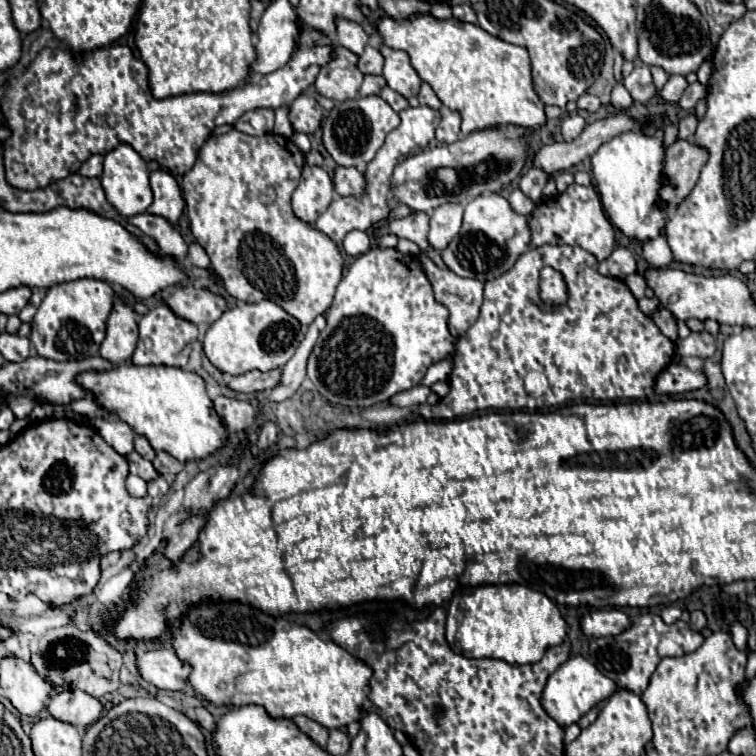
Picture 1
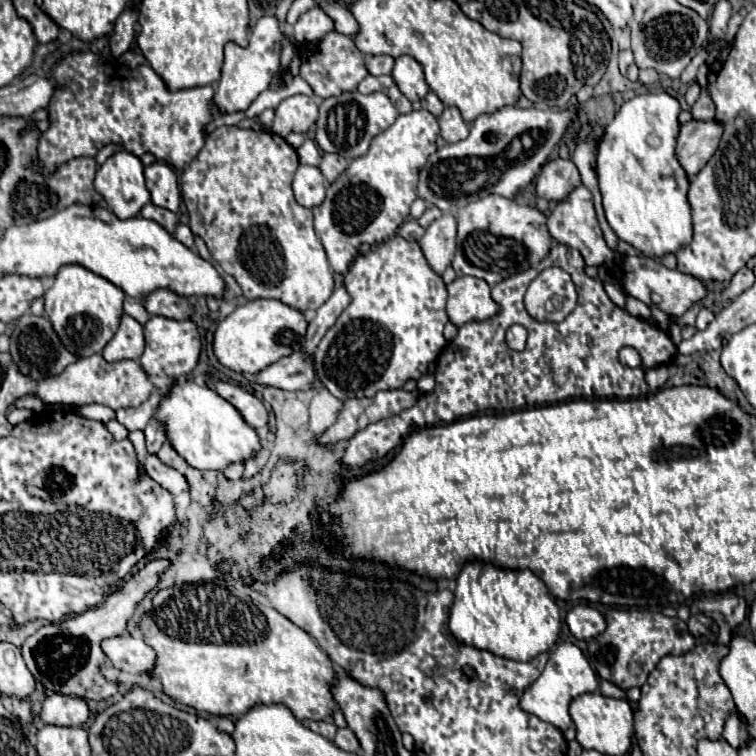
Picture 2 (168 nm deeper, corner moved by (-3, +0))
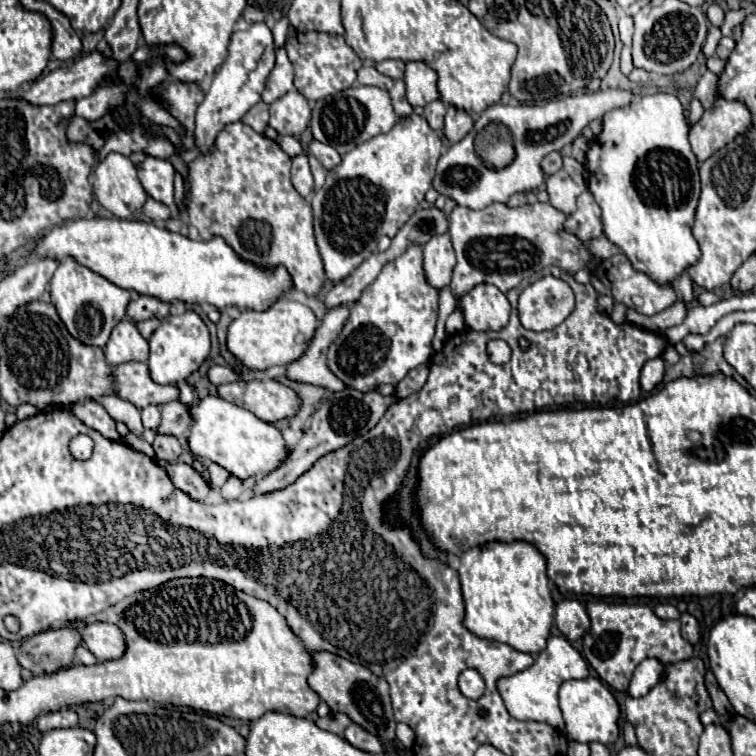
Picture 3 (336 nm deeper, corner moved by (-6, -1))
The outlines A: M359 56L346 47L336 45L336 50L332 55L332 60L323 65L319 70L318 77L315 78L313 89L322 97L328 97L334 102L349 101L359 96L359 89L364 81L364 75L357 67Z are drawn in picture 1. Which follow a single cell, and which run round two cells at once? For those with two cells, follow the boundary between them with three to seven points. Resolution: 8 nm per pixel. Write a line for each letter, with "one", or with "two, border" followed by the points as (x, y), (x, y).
A: one

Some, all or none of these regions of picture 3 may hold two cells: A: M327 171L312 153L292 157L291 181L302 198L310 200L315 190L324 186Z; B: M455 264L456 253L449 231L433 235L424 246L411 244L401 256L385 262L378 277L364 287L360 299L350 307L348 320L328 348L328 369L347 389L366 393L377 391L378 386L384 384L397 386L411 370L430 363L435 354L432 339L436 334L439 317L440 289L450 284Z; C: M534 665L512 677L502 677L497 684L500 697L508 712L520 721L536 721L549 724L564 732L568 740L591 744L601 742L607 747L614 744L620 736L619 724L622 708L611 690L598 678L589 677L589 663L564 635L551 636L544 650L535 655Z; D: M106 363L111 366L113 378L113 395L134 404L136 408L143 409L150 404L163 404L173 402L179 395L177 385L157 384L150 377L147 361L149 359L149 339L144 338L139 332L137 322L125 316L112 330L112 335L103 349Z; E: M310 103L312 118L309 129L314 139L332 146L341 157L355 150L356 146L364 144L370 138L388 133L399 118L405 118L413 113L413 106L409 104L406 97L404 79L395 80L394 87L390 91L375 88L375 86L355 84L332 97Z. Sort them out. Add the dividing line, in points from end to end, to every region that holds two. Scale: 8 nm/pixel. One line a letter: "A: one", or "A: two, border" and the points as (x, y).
A: two, border (307, 153), (306, 157), (313, 176), (313, 187), (315, 189)
B: two, border (423, 246), (422, 263), (425, 277), (439, 289)
C: two, border (588, 677), (567, 680), (559, 688), (558, 704), (563, 717), (564, 731)
D: two, border (146, 363), (131, 360), (120, 362), (111, 367)
E: two, border (389, 91), (388, 95), (391, 106), (399, 117)

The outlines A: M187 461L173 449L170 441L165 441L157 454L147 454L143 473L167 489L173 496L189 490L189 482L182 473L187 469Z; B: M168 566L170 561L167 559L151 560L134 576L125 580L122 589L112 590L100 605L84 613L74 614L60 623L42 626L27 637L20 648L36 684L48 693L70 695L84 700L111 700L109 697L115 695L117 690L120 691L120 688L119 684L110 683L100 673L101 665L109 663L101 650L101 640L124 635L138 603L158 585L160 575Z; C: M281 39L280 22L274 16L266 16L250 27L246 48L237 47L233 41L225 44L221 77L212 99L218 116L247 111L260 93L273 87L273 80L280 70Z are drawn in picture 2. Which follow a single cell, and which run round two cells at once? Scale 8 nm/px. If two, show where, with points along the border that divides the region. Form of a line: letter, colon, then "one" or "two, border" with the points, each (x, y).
A: two, border (156, 456), (169, 465), (181, 474)
B: one
C: one

